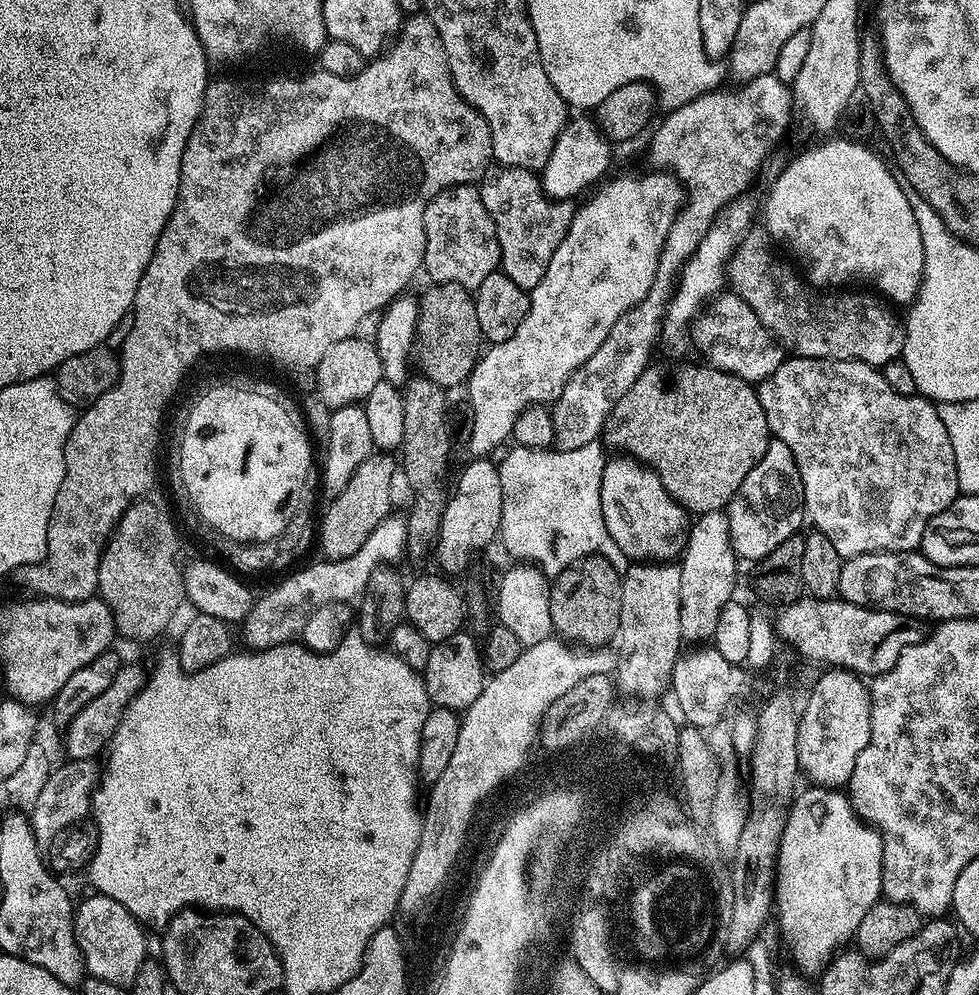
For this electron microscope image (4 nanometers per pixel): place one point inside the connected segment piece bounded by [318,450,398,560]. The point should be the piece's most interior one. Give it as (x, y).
(365, 502)

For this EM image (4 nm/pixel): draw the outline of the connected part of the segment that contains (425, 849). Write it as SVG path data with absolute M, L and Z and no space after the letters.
M549 638L542 642L534 642L534 646L523 647L518 658L506 670L491 673L485 679L482 694L474 698L469 708L465 708L458 730L458 742L454 745L454 752L446 771L438 782L430 785L432 792L428 796L428 805L422 808L422 823L420 826L420 841L416 847L414 858L410 862L410 874L406 874L406 886L400 895L399 911L419 913L422 901L433 888L439 884L440 879L447 871L448 865L460 847L461 833L468 822L468 814L472 811L473 801L481 793L487 792L504 777L504 772L512 772L521 760L521 757L530 756L531 744L538 738L538 725L543 719L546 710L566 694L566 690L574 690L582 678L590 678L590 674L612 674L616 671L618 656L611 652L608 646L576 646L560 638Z

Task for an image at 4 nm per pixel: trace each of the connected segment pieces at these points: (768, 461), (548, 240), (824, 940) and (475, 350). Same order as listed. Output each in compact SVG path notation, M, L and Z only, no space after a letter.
M769 439L762 462L758 462L758 466L746 474L746 482L738 486L726 513L733 550L741 561L764 560L770 550L801 531L800 527L806 524L804 487L794 462L794 454L790 454L790 446L786 446L786 442Z
M501 167L499 171L500 173L496 173L496 170L489 170L478 185L482 206L486 206L494 222L494 230L498 234L500 268L508 275L510 282L531 290L538 286L538 282L542 282L546 274L546 266L550 266L550 258L554 258L554 250L562 246L570 230L570 222L576 215L577 205L572 200L553 200L545 196L541 177L535 171L505 167Z
M808 786L808 789L802 792L791 801L792 809L784 816L784 829L780 835L780 859L776 870L776 908L778 912L779 910L782 912L782 928L786 932L786 940L796 958L797 966L801 968L797 969L804 974L809 974L808 972L819 974L824 971L837 950L843 949L847 945L844 943L847 940L849 943L855 937L858 922L866 918L866 910L870 910L870 906L874 906L881 899L884 891L884 837L871 824L861 820L859 814L852 808L851 800L843 791L823 786Z
M436 284L419 301L415 343L424 359L423 375L445 390L465 383L480 361L482 337L473 293L457 284Z

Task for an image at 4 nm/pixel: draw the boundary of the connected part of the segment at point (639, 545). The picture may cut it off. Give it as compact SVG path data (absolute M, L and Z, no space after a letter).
M616 454L602 472L601 510L609 536L632 562L670 562L685 550L689 513L662 486L658 474L627 454Z

